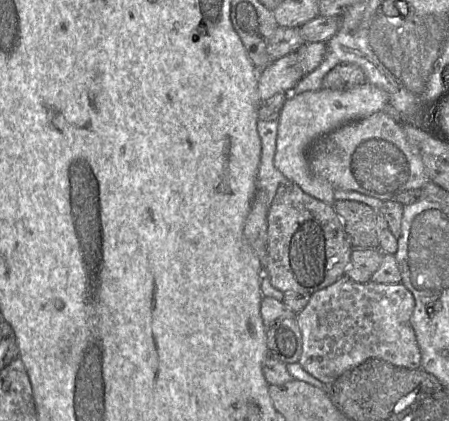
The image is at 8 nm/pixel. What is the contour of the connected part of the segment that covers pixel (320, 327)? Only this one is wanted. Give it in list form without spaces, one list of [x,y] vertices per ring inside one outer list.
[[[342,276],[332,285],[312,293],[307,305],[296,314],[302,337],[298,363],[326,385],[331,385],[345,371],[370,358],[381,359],[397,367],[421,369],[421,352],[410,321],[414,304],[413,295],[401,283],[357,283]]]

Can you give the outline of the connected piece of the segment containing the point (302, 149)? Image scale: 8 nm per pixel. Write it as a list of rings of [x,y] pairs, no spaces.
[[[365,82],[346,91],[320,88],[299,94],[287,94],[280,110],[276,139],[274,165],[285,178],[297,184],[308,195],[332,205],[335,202],[334,187],[325,179],[313,174],[308,163],[308,151],[320,137],[341,126],[384,111],[389,103],[389,95],[382,89]]]

